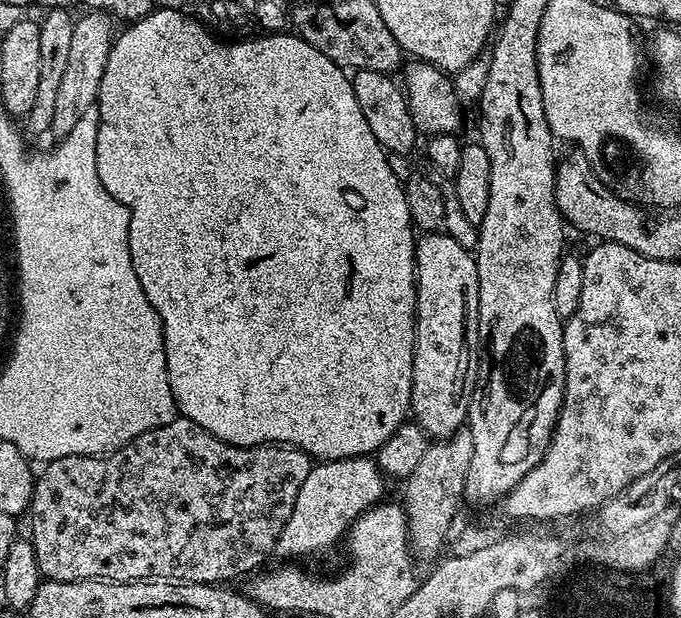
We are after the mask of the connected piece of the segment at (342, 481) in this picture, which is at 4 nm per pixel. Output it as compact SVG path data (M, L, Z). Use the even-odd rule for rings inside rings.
M366 456L317 463L306 474L302 490L298 490L298 502L294 502L294 510L278 538L275 555L312 556L334 547L339 540L341 543L352 523L385 499L384 483L386 477L375 459Z

